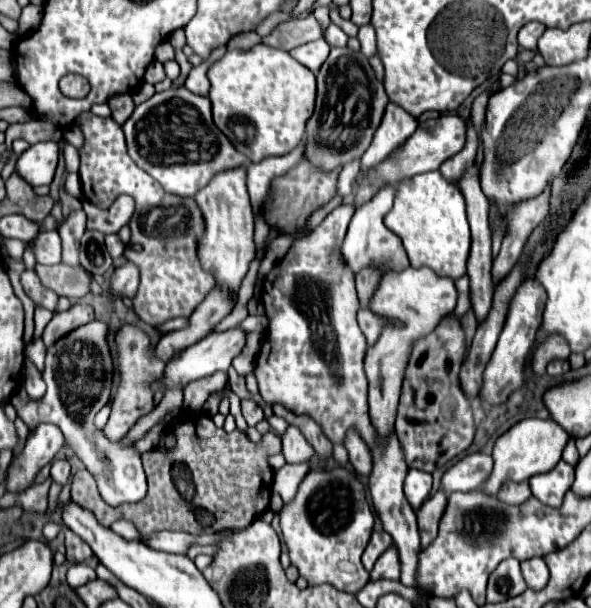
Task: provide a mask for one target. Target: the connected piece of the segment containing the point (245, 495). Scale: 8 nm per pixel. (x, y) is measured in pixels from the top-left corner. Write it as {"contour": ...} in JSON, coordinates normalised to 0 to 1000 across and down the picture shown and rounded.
{"contour":[[[315,674],[311,691],[305,681],[305,688],[288,701],[288,711],[298,724],[294,737],[288,740],[257,737],[240,747],[240,763],[250,783],[250,813],[244,822],[193,836],[173,822],[166,803],[142,803],[142,773],[125,780],[122,822],[142,832],[146,839],[152,839],[173,865],[190,865],[196,855],[213,852],[234,868],[237,878],[257,878],[271,872],[308,872],[321,878],[362,878],[362,875],[393,872],[393,868],[406,872],[406,868],[423,865],[423,859],[430,859],[450,842],[453,826],[457,826],[457,799],[464,789],[464,773],[457,770],[453,753],[477,740],[474,717],[467,711],[457,707],[443,717],[440,727],[426,727],[406,707],[396,707],[393,714],[369,711],[369,704],[362,701],[352,681],[321,678],[321,674]]]}

